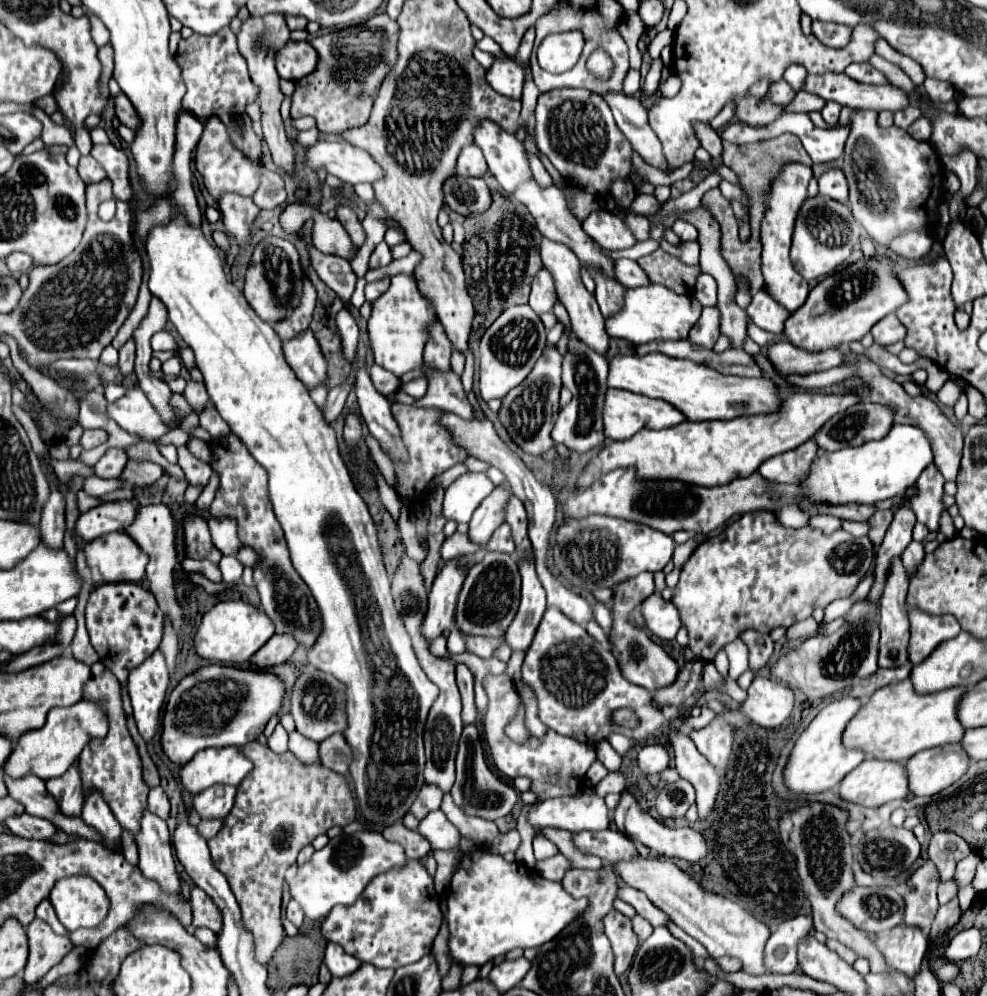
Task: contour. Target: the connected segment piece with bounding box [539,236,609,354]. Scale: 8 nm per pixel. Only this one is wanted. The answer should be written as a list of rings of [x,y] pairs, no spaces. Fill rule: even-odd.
[[[541,236],[541,248],[539,248],[543,266],[547,266],[547,270],[551,272],[551,276],[555,278],[555,290],[557,290],[557,298],[561,300],[561,304],[567,308],[569,318],[571,318],[571,328],[573,332],[579,336],[579,340],[583,340],[587,346],[591,346],[593,350],[597,350],[599,354],[605,354],[607,346],[609,346],[609,336],[605,332],[605,324],[603,324],[603,314],[595,302],[595,296],[591,292],[585,290],[583,282],[581,282],[581,264],[579,258],[573,254],[571,248],[563,246],[561,242],[549,240],[547,236]]]

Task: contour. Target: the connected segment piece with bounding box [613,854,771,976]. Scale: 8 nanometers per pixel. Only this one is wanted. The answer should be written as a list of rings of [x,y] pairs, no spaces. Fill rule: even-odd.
[[[635,854],[635,858],[617,862],[613,866],[615,866],[615,874],[619,874],[623,882],[627,882],[631,888],[645,892],[645,896],[659,910],[663,910],[681,930],[685,930],[689,936],[699,940],[707,948],[709,956],[737,958],[743,964],[743,972],[753,976],[771,974],[771,970],[763,966],[763,946],[767,944],[771,930],[767,928],[767,924],[757,920],[739,904],[731,902],[721,894],[705,890],[699,882],[695,882],[687,872],[683,872],[679,866],[675,866],[669,860],[659,860],[651,856],[643,858]]]

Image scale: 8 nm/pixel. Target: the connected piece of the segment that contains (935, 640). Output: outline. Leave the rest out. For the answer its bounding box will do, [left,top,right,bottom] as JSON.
[907,606,961,666]

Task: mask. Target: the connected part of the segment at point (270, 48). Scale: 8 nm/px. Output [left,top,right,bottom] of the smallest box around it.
[237,14,295,172]

